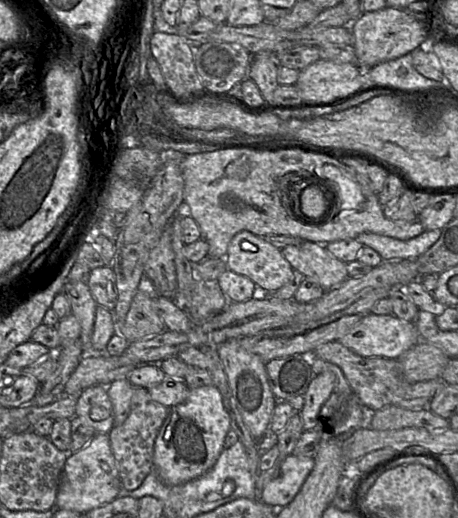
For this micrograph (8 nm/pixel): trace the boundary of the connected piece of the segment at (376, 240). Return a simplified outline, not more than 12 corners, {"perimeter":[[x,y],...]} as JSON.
{"perimeter":[[441,229],[400,240],[366,232],[363,246],[383,261],[416,259],[436,243]]}

